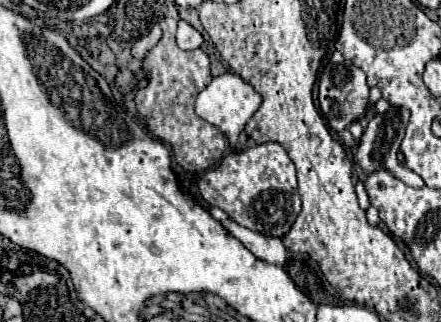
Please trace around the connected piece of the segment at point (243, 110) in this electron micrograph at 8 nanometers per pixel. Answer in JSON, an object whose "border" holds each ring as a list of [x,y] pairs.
{"border":[[[223,73],[219,77],[213,77],[213,81],[197,95],[195,111],[199,117],[203,117],[205,121],[209,121],[217,129],[221,129],[229,141],[237,141],[237,137],[243,131],[243,127],[247,125],[247,121],[259,109],[259,103],[261,103],[261,95],[243,77],[239,77],[235,73]]]}

